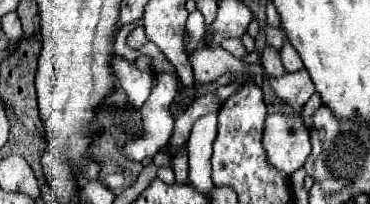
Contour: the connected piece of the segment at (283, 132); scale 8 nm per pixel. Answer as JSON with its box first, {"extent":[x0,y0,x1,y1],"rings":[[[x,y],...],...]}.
{"extent":[264,113,310,175],"rings":[[[274,113],[266,119],[264,149],[268,161],[286,175],[300,169],[310,155],[310,133],[300,117]]]}

